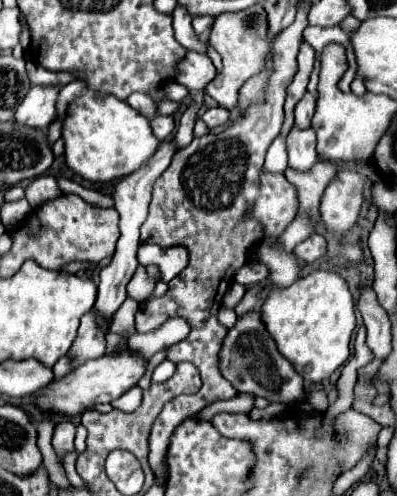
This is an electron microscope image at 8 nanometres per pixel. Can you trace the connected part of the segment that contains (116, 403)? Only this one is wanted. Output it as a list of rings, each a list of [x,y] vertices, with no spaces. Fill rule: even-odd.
[[[133,386],[131,390],[127,390],[125,394],[121,394],[119,398],[115,398],[111,402],[113,408],[119,408],[119,410],[125,410],[125,412],[133,412],[135,406],[141,404],[141,388],[139,386]]]

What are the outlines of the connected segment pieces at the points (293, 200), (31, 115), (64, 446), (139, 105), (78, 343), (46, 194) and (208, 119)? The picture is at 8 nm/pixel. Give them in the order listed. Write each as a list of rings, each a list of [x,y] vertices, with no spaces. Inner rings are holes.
[[[263,168],[259,176],[259,196],[249,212],[249,216],[263,226],[263,236],[279,236],[295,218],[297,208],[297,190],[285,174],[273,174]]]
[[[35,86],[23,98],[19,108],[13,114],[13,120],[21,126],[45,130],[55,118],[55,100],[61,88],[57,86]]]
[[[61,418],[55,426],[55,434],[53,434],[53,448],[57,450],[59,458],[73,450],[73,440],[75,440],[75,424],[67,418]]]
[[[137,92],[137,94],[131,94],[129,98],[127,98],[127,102],[139,112],[139,114],[143,114],[145,118],[153,118],[153,116],[157,116],[157,104],[151,100],[151,96],[147,96],[147,94],[141,94],[141,92]]]
[[[91,310],[91,312],[87,312],[87,316],[83,316],[81,326],[79,326],[77,340],[75,340],[75,344],[71,346],[69,356],[75,356],[77,366],[83,364],[83,362],[87,362],[89,358],[99,358],[99,356],[103,356],[103,352],[105,352],[107,340],[105,340],[105,334],[97,328],[95,314],[97,314],[97,312]]]
[[[49,174],[31,180],[31,184],[25,188],[25,198],[27,198],[27,202],[31,204],[33,210],[37,210],[39,206],[43,206],[49,200],[59,198],[61,194],[63,192],[59,190],[57,178],[55,176],[49,176]]]
[[[215,106],[215,108],[205,110],[205,114],[201,116],[201,120],[203,120],[209,128],[213,128],[213,126],[227,124],[229,116],[231,116],[231,114],[229,114],[229,110],[225,110],[225,108],[221,108],[221,106]]]

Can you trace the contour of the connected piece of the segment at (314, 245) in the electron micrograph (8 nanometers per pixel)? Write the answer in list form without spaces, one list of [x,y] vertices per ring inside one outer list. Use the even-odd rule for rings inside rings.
[[[315,234],[311,238],[307,238],[303,244],[299,244],[295,248],[295,256],[299,260],[305,260],[305,262],[315,262],[319,258],[323,258],[327,254],[327,240],[321,236],[321,234]]]

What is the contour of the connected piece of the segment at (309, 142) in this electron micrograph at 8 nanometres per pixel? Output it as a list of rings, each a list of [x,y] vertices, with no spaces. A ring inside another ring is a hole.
[[[293,126],[287,136],[289,166],[295,170],[309,170],[317,162],[315,152],[315,132],[311,128]]]

